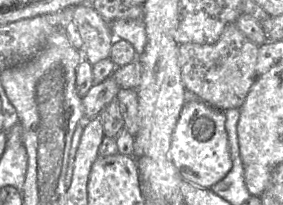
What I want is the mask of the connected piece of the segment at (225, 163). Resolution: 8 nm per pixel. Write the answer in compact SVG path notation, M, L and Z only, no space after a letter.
M198 99L187 101L172 133L170 157L181 178L201 188L211 188L232 168L225 113Z

